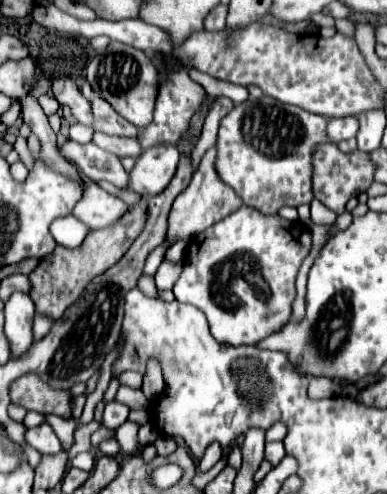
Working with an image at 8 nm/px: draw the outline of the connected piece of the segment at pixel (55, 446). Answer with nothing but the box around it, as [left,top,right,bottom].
[26,422,62,455]

